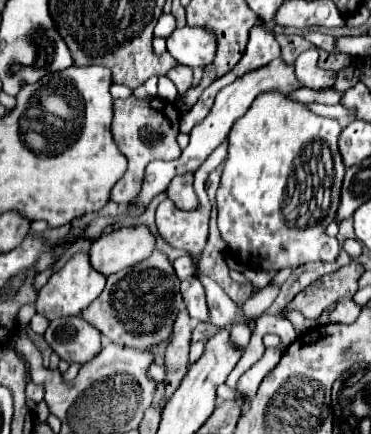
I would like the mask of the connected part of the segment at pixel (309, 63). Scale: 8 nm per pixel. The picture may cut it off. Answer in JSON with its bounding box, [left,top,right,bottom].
[295,51,335,89]

